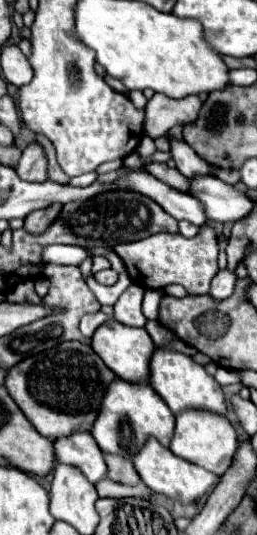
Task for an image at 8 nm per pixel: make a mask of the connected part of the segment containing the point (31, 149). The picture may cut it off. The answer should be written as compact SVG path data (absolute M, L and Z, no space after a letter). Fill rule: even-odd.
M31 142L17 164L17 174L27 182L45 182L47 180L47 156L45 148L39 142Z

